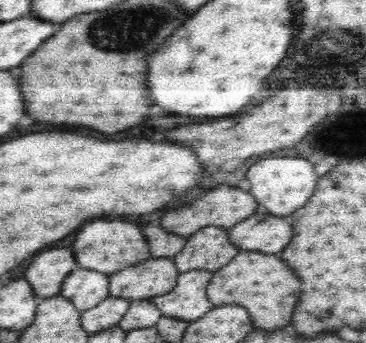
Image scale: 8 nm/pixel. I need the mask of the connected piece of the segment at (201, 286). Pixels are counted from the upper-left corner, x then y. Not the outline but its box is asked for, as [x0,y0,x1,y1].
[150,270,213,321]

